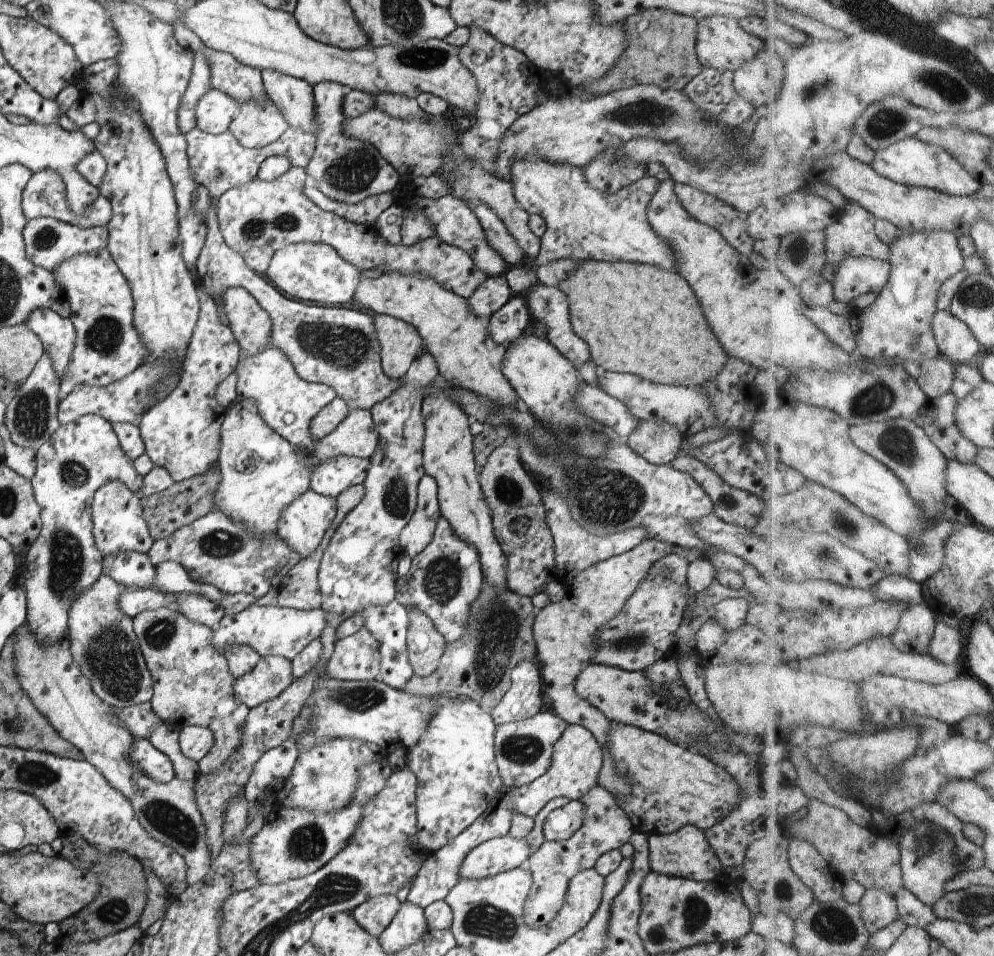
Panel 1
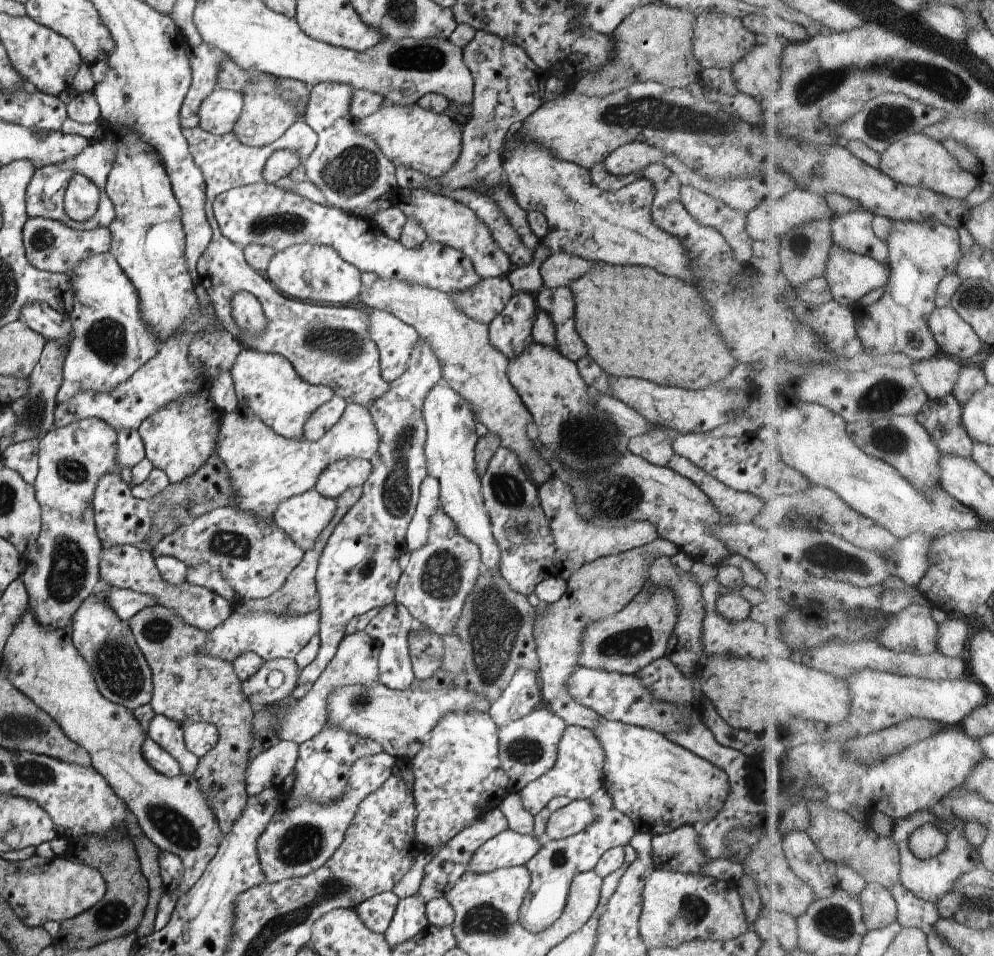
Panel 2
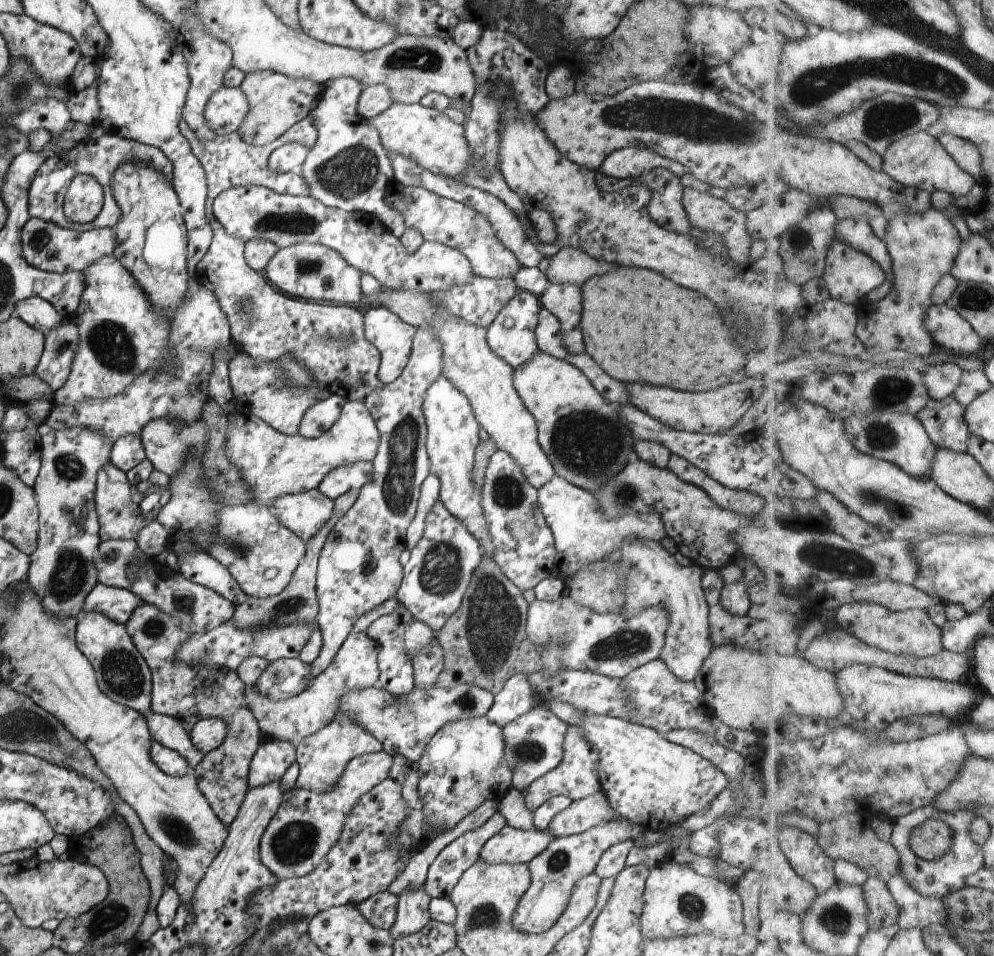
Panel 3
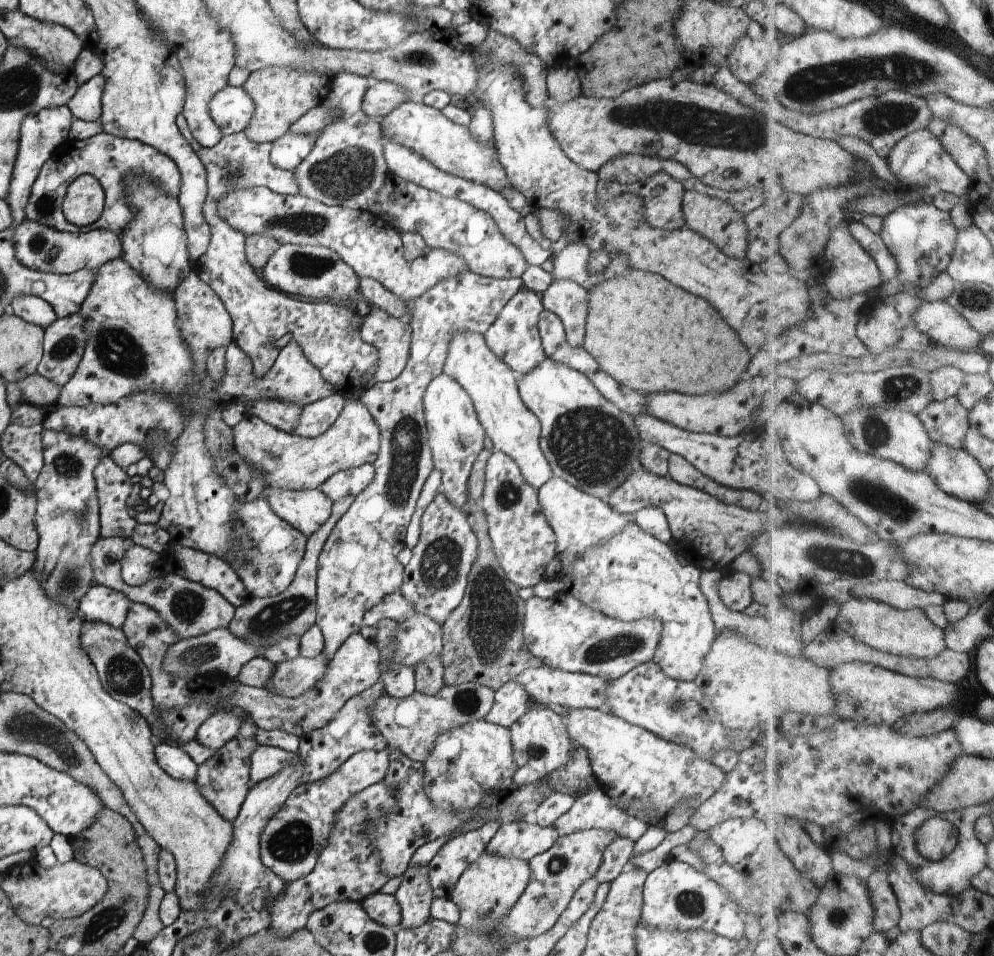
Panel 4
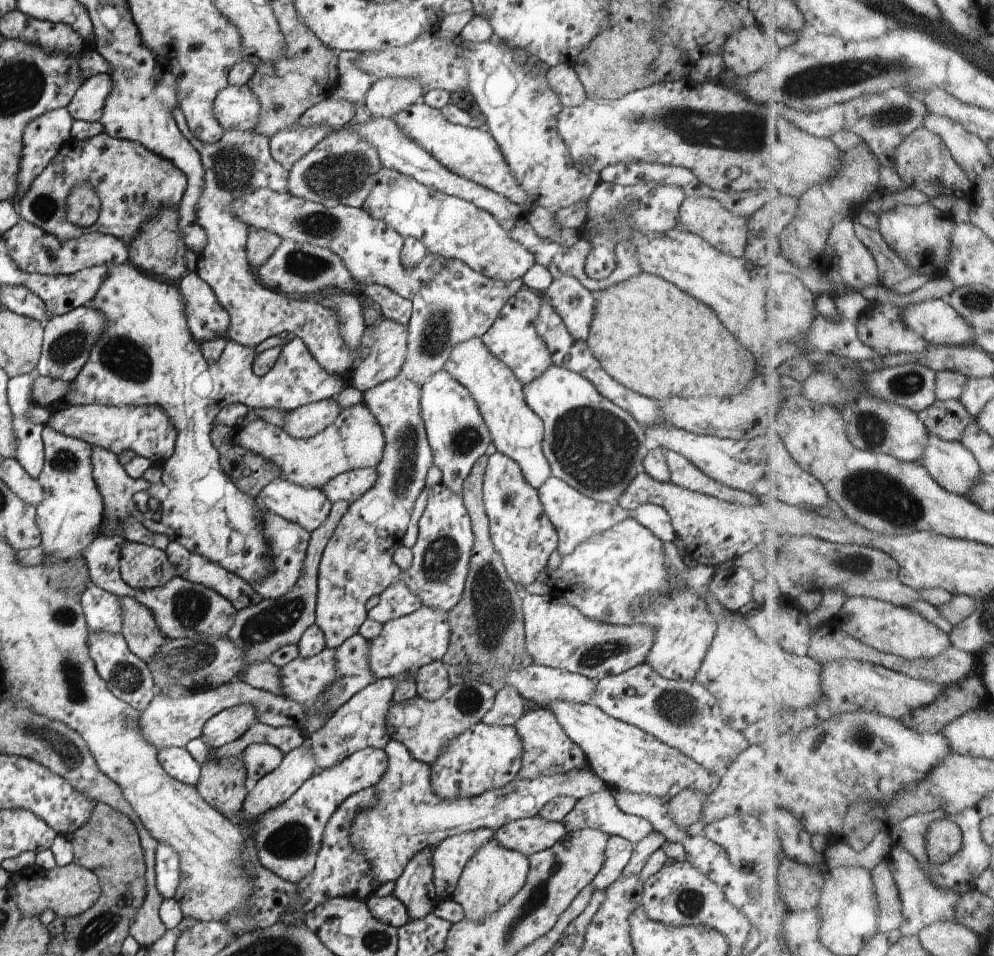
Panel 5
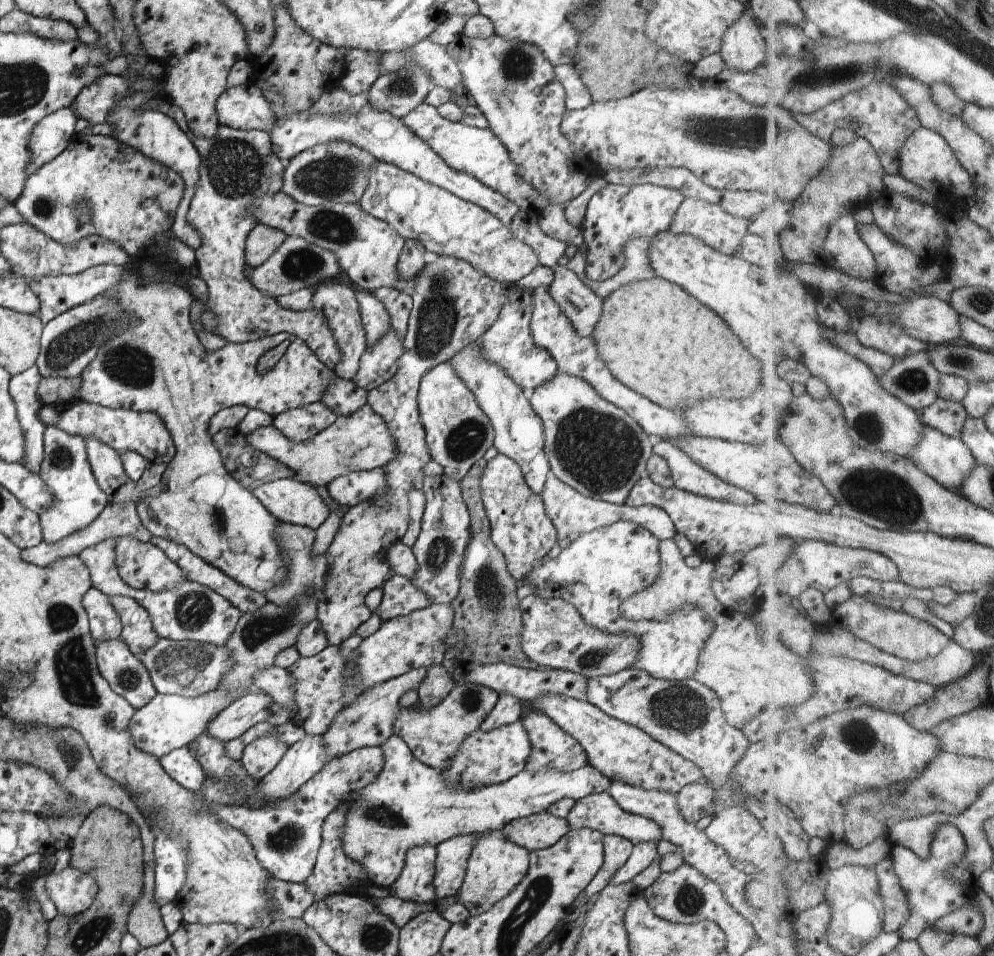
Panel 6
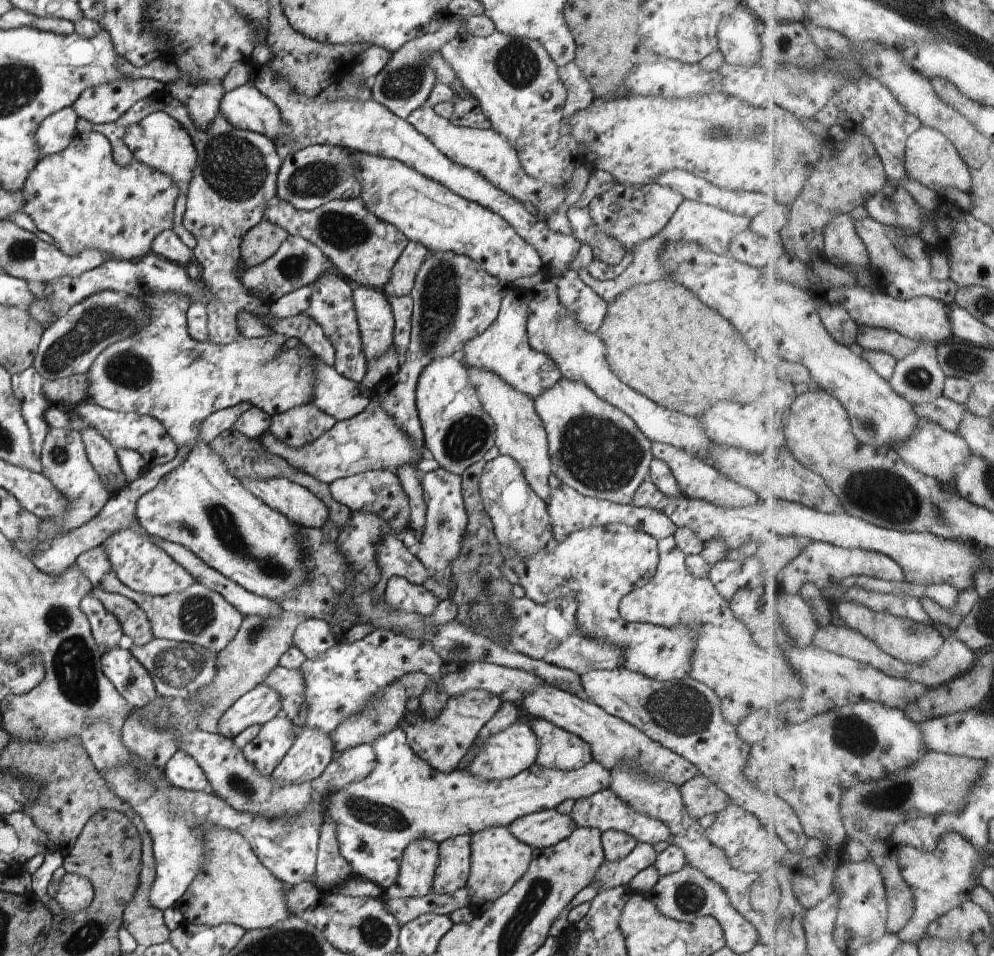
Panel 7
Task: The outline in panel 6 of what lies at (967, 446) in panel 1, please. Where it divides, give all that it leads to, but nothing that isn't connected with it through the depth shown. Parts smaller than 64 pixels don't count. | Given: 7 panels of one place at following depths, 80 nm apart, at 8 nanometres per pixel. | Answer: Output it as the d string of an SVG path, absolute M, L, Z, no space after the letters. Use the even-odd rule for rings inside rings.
M939 397L929 408L918 410L926 427L943 432L950 437L961 437L971 414L962 401Z

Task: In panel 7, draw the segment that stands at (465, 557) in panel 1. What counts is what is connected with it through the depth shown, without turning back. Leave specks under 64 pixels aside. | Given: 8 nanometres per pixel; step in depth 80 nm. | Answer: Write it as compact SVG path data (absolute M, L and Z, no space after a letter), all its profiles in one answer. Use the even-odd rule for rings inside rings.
M441 467L425 473L422 479L427 508L425 526L421 538L419 538L417 552L414 555L423 564L423 568L427 570L427 580L423 582L423 588L429 590L438 601L449 598L455 588L455 584L451 579L449 564L459 554L461 540L467 525L460 480L460 476L445 472Z

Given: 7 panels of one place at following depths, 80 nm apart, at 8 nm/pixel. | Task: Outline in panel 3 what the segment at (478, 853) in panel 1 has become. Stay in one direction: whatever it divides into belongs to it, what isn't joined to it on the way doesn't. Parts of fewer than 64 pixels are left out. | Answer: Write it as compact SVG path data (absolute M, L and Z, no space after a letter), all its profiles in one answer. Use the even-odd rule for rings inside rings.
M503 826L495 833L479 851L479 859L487 865L528 863L538 855L551 840L550 834L531 828L526 831Z

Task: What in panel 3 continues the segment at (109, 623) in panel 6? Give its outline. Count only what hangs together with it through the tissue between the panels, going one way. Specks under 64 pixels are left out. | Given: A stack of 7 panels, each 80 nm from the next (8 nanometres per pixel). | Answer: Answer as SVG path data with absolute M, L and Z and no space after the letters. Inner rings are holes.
M97 582L82 602L82 610L96 610L118 623L124 623L133 610L143 604L132 592Z

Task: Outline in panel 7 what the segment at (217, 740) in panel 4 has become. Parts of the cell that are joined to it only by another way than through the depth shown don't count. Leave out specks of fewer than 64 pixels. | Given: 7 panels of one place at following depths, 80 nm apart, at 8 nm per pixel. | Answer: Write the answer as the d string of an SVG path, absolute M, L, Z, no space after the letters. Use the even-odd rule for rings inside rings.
M256 684L219 717L216 733L232 739L251 725L262 725L280 713L281 698L271 686Z

